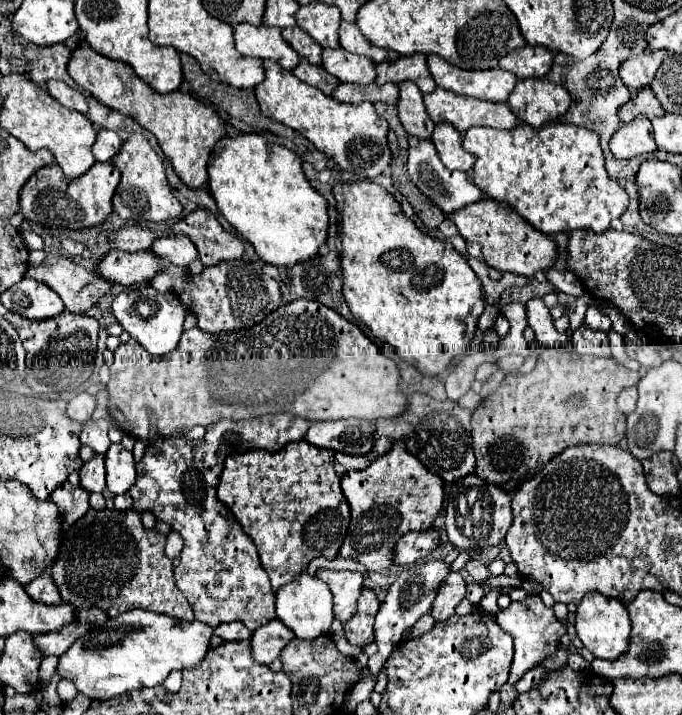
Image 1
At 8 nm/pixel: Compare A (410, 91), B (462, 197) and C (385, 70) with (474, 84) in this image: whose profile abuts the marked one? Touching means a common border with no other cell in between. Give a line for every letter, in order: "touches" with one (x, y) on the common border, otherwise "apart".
A: apart
B: apart
C: touches (430, 71)

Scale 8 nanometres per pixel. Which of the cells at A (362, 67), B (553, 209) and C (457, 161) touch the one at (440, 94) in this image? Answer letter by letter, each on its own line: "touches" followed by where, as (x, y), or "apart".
A: apart
B: touches (490, 126)
C: touches (452, 126)

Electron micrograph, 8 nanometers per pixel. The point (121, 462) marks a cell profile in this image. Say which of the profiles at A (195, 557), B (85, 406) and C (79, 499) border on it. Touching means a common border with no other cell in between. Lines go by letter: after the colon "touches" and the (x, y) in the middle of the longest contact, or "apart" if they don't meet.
A: touches (135, 477)
B: apart
C: apart

